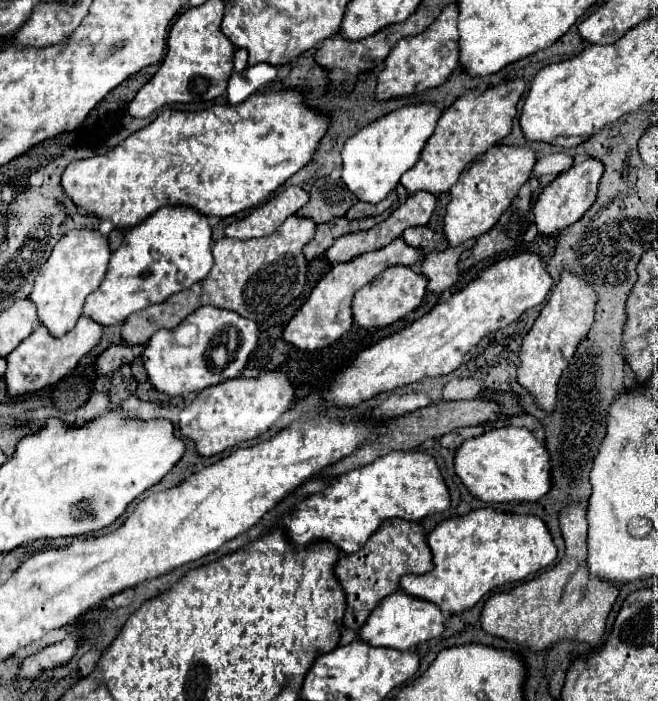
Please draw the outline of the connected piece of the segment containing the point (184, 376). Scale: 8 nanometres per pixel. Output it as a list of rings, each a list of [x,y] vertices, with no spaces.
[[[200,307],[176,329],[160,329],[146,343],[142,353],[144,369],[152,387],[166,395],[198,393],[210,385],[234,379],[244,369],[258,345],[258,325],[232,311]]]

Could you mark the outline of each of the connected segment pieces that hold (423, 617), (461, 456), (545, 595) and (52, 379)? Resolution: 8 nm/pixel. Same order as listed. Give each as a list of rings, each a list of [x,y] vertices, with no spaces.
[[[396,591],[388,597],[384,597],[368,621],[362,625],[358,639],[368,643],[370,647],[392,647],[392,649],[410,649],[420,645],[422,641],[428,641],[432,637],[438,637],[444,631],[444,613],[428,601],[414,599],[402,591]]]
[[[500,427],[466,439],[454,455],[454,471],[468,487],[470,495],[484,503],[538,501],[550,489],[548,449],[528,429]]]
[[[570,503],[558,515],[562,537],[566,541],[566,555],[560,563],[538,577],[502,593],[494,593],[482,609],[482,629],[506,641],[516,641],[530,649],[548,649],[560,639],[584,641],[596,645],[604,633],[606,617],[618,597],[618,587],[608,579],[592,577],[586,563],[588,519],[586,503]]]
[[[84,315],[78,319],[76,327],[60,339],[52,339],[52,335],[48,335],[48,331],[44,331],[44,327],[34,329],[32,335],[26,337],[6,357],[8,369],[4,373],[4,381],[6,381],[8,395],[12,399],[16,399],[16,397],[22,397],[26,393],[36,393],[48,385],[58,383],[60,379],[70,375],[72,369],[78,365],[78,361],[100,341],[100,335],[102,335],[102,327],[98,323],[92,323],[92,319],[88,319]]]

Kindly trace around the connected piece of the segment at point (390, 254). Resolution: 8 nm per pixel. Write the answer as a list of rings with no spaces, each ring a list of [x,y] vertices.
[[[396,239],[380,251],[364,253],[348,263],[334,265],[332,271],[326,273],[320,279],[320,283],[314,287],[308,301],[290,319],[290,323],[282,333],[282,339],[288,345],[292,343],[292,347],[304,351],[314,351],[332,345],[352,327],[352,297],[360,287],[370,283],[374,277],[378,277],[382,271],[386,271],[392,265],[416,265],[416,263],[420,263],[420,251],[412,251],[412,247],[408,247],[402,239]]]

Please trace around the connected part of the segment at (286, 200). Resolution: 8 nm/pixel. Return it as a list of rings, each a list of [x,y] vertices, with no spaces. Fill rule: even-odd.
[[[286,187],[276,197],[254,209],[248,217],[234,221],[226,227],[226,237],[234,239],[252,239],[274,233],[284,219],[294,215],[300,207],[308,203],[308,193],[300,187]]]

